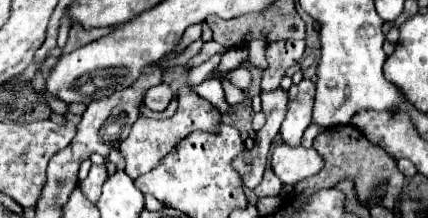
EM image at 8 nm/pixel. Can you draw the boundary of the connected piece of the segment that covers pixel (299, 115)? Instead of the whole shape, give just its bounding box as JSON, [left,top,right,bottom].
[280,78,316,146]

